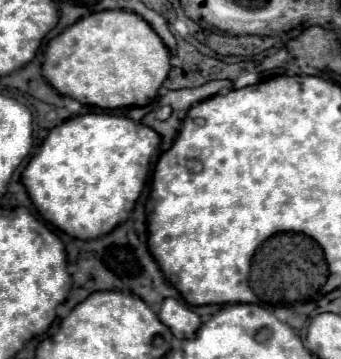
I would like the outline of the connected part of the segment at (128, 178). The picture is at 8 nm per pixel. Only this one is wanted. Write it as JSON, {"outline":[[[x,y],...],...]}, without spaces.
{"outline":[[[82,114],[58,124],[48,132],[40,152],[26,166],[28,178],[24,168],[22,182],[44,220],[48,220],[50,224],[54,224],[58,230],[66,232],[72,238],[80,238],[80,240],[98,238],[128,220],[126,214],[132,212],[144,188],[150,168],[150,158],[158,148],[158,144],[160,144],[160,136],[152,128],[134,122],[126,116]]]}

